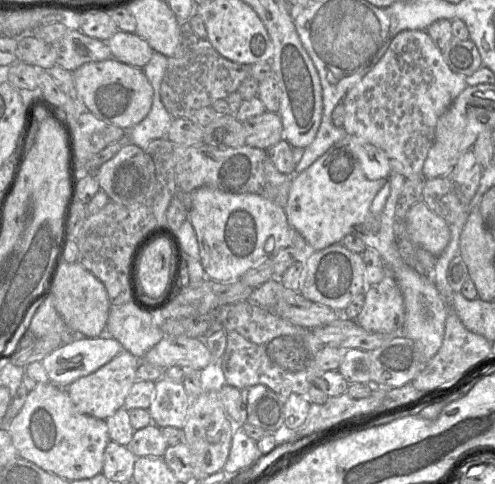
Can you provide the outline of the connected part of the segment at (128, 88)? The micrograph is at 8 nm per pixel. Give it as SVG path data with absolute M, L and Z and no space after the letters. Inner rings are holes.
M112 56L83 64L73 71L79 100L97 118L130 130L148 115L153 101L153 87L142 69L124 64Z

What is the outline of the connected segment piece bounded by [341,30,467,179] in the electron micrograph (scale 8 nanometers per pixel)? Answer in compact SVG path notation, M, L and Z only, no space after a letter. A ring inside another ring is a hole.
M405 30L398 33L391 44L389 45L386 53L381 60L375 65L375 67L367 73L358 83L356 83L344 96L342 103L345 108L343 129L349 135L360 137L377 148L385 152L388 157L392 168L402 174L406 179L418 179L423 176L423 165L427 157L428 151L431 148L434 137L435 129L438 119L444 114L449 108L453 101L459 96L459 94L467 87L465 78L467 76L461 76L454 73L447 65L442 51L433 43L431 37L428 35L426 30Z

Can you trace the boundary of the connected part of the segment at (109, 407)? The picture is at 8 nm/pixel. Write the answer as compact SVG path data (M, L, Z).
M122 350L120 354L97 371L79 378L68 387L62 388L66 390L72 402L80 412L98 419L106 420L110 416L114 415L117 410L124 407L125 399L131 387L137 381L136 371L141 363L141 359L142 358L138 358L126 350Z

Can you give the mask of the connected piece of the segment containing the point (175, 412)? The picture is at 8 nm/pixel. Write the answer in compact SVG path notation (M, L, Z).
M168 378L155 382L155 396L148 408L153 424L159 428L171 426L182 429L189 406L190 397L182 383Z

